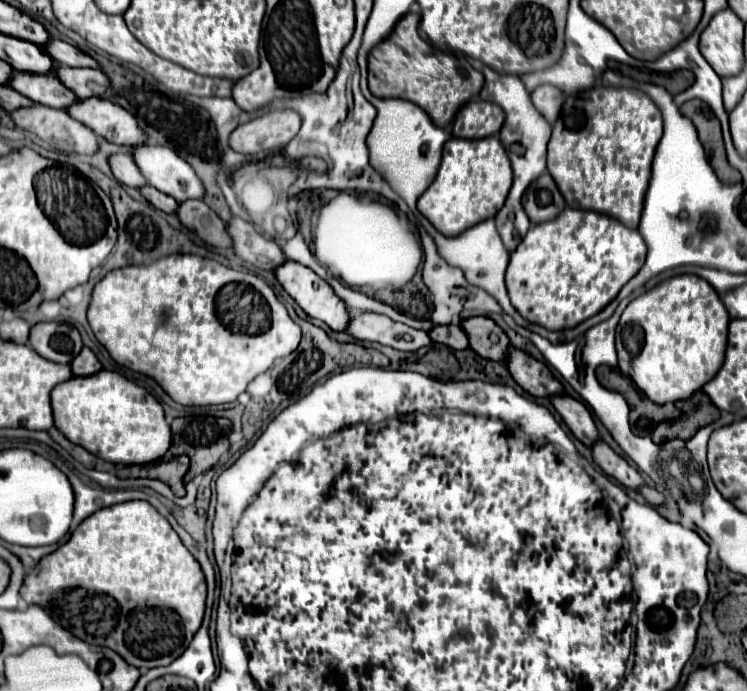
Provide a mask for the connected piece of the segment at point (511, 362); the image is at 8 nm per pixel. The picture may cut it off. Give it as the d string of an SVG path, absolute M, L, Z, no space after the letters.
M508 347L506 367L514 381L534 397L552 397L562 393L562 383L552 375L548 365L520 349Z

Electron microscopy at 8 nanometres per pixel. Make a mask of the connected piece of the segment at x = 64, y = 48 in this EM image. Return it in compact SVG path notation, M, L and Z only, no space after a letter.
M50 39L46 45L42 45L44 53L50 55L56 63L60 65L66 65L66 67L92 67L92 69L98 69L98 63L84 55L78 47L70 45L70 43L64 43L60 39Z

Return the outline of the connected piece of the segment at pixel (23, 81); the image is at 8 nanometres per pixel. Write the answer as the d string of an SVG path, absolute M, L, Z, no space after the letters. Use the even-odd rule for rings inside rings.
M14 71L14 79L10 79L8 85L30 101L54 109L66 109L78 99L54 75L26 75L22 71Z

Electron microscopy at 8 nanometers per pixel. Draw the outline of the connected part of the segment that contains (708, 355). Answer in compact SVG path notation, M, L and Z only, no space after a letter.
M678 275L666 279L624 309L616 327L618 367L632 377L652 403L664 405L688 399L722 367L728 323L724 303L702 277Z

